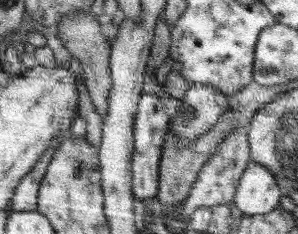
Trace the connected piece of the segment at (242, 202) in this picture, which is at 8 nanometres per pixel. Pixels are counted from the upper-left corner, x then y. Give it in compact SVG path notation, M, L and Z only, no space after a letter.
M251 162L240 178L233 205L243 215L264 215L271 213L281 200L280 186L276 177L258 162Z

